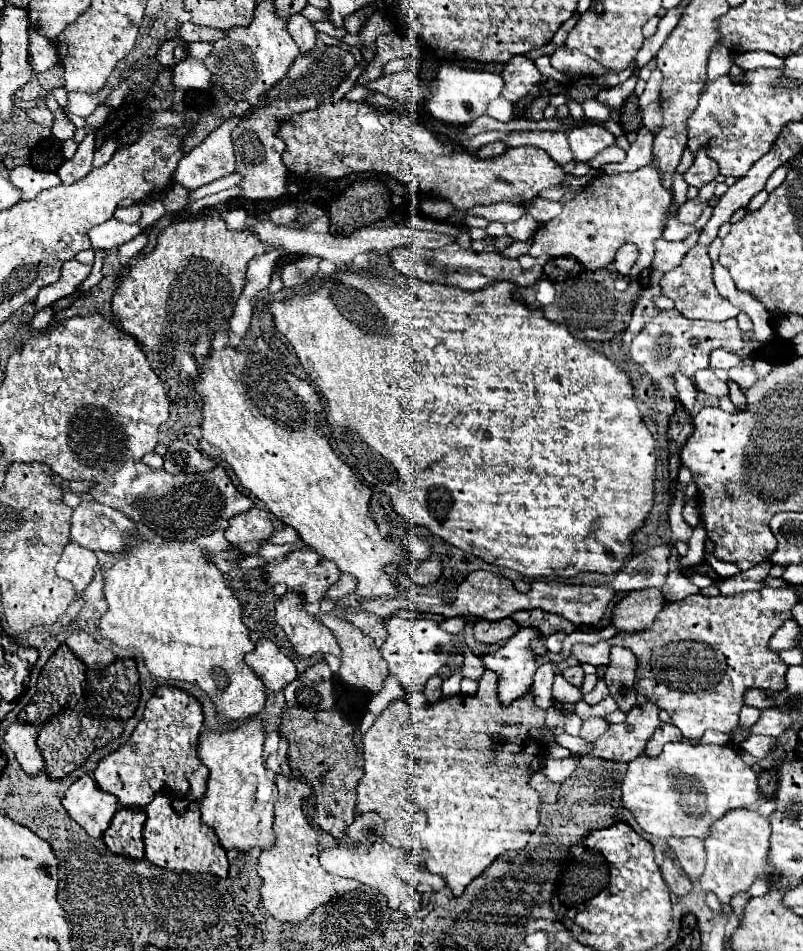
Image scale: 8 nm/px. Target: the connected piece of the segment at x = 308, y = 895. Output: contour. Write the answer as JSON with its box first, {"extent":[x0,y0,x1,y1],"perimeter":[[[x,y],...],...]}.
{"extent":[256,776,360,926],"perimeter":[[[276,776],[278,800],[274,804],[274,836],[276,846],[258,856],[256,874],[260,876],[260,904],[262,908],[282,924],[298,926],[304,924],[316,908],[328,904],[338,896],[346,896],[360,888],[360,882],[332,876],[320,870],[318,862],[318,832],[310,826],[304,800],[310,796],[310,786],[302,784],[298,778],[284,780]]]}

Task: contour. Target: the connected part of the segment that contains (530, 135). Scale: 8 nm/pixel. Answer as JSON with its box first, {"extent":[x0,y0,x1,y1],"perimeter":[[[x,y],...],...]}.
{"extent":[502,130,574,164],"perimeter":[[[554,130],[554,132],[516,132],[512,136],[506,136],[502,142],[506,142],[508,146],[536,146],[542,148],[554,162],[558,164],[566,164],[574,160],[574,154],[570,150],[568,144],[568,136],[566,132]]]}

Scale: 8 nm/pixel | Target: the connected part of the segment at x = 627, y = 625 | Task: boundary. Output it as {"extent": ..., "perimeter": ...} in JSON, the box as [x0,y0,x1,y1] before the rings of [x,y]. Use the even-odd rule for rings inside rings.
{"extent":[612,590,664,632],"perimeter":[[[638,590],[622,598],[612,612],[612,624],[620,632],[636,632],[648,628],[656,614],[664,608],[664,598],[660,590]]]}

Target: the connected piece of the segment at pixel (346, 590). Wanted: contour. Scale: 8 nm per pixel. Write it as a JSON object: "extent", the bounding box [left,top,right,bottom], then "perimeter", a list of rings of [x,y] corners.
{"extent":[326,580,356,600],"perimeter":[[[346,580],[336,582],[336,584],[332,584],[330,590],[326,592],[326,598],[330,598],[330,600],[340,600],[340,598],[352,594],[354,588],[356,588],[356,582],[346,582]]]}

